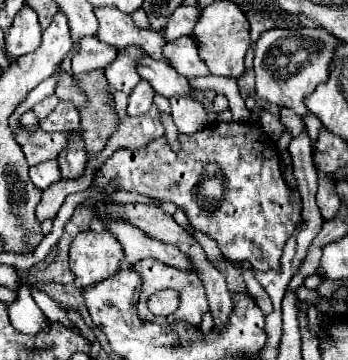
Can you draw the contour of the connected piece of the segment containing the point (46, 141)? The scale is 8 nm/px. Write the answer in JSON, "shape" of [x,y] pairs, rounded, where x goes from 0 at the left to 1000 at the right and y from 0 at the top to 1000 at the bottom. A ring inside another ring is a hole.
{"shape":[[[52,344],[46,389],[63,406],[63,422],[69,422],[86,461],[103,461],[103,456],[132,450],[132,444],[155,444],[201,394],[195,367],[144,367],[138,372],[138,367],[121,367],[109,356],[103,372],[75,372],[57,356],[57,344]]]}

